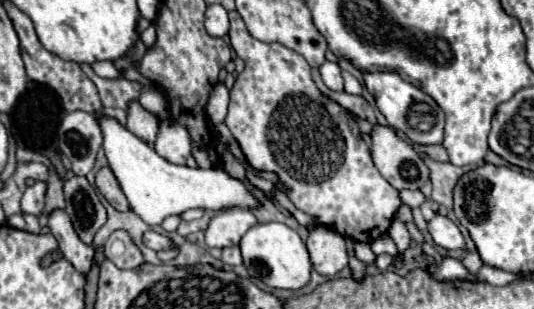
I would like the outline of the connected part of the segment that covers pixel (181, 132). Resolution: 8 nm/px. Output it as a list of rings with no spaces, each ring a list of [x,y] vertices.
[[[164,121],[160,125],[154,149],[166,161],[184,165],[186,159],[190,157],[190,135],[182,125],[174,121]]]

